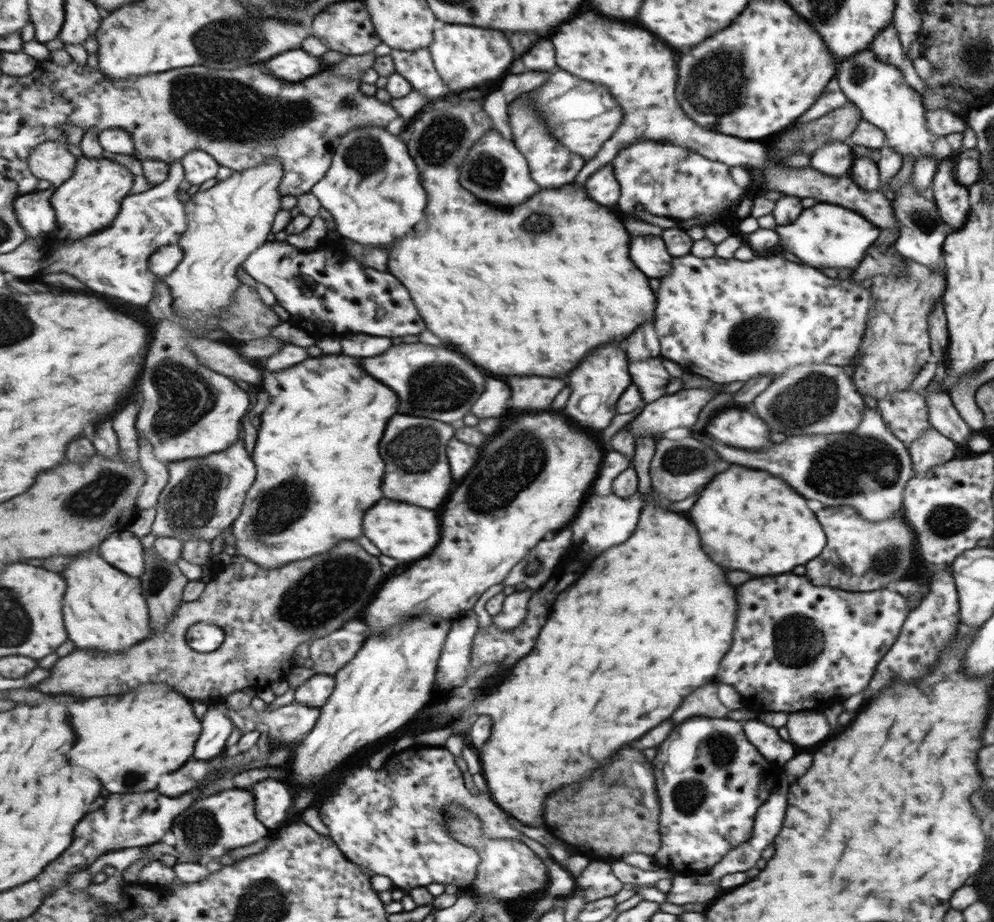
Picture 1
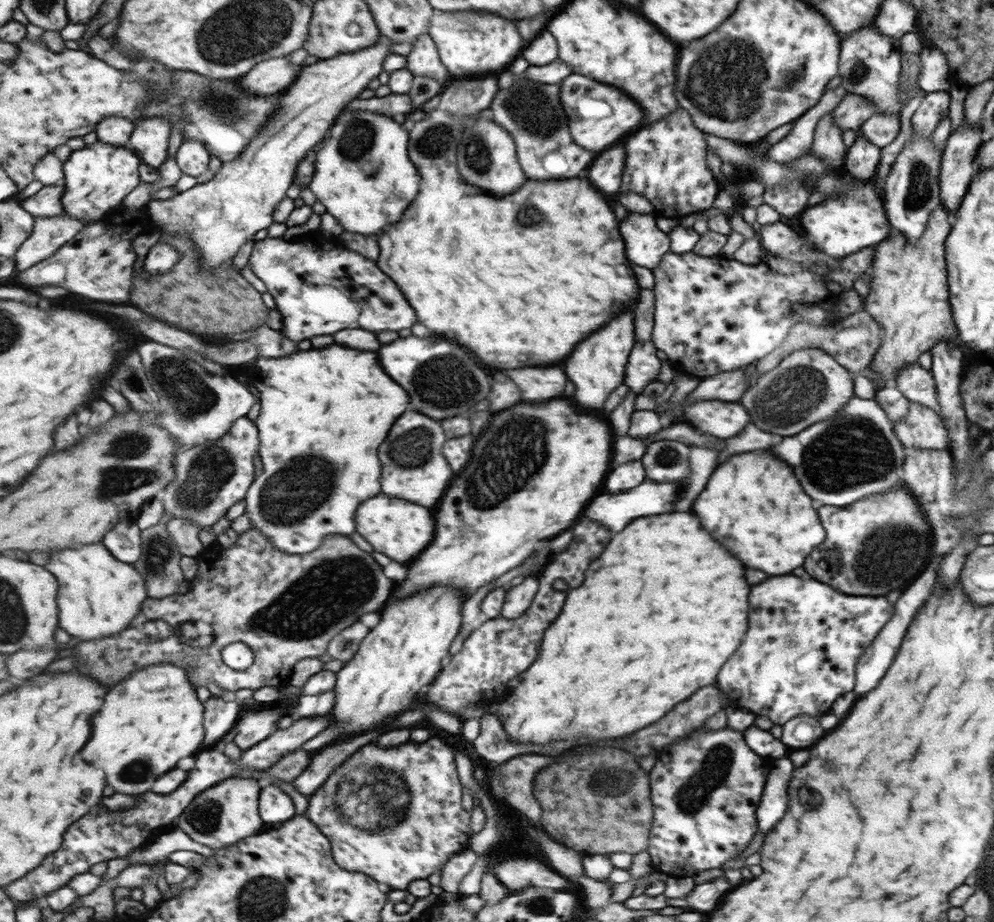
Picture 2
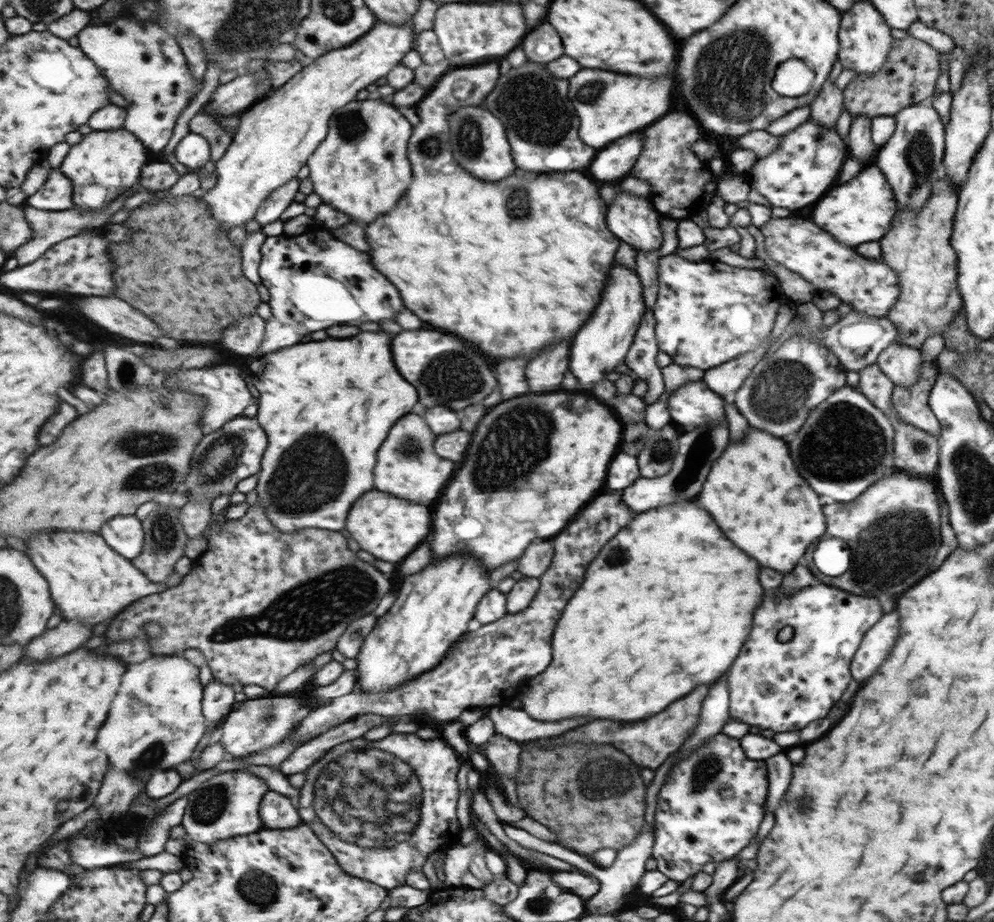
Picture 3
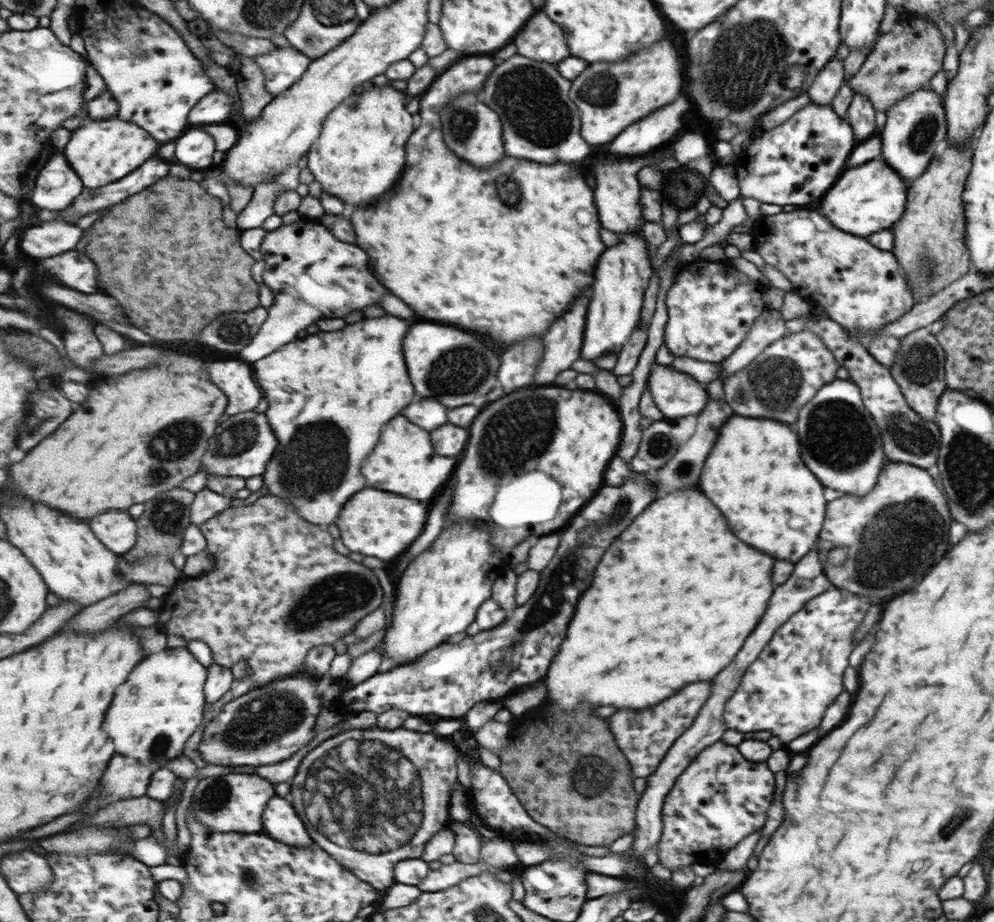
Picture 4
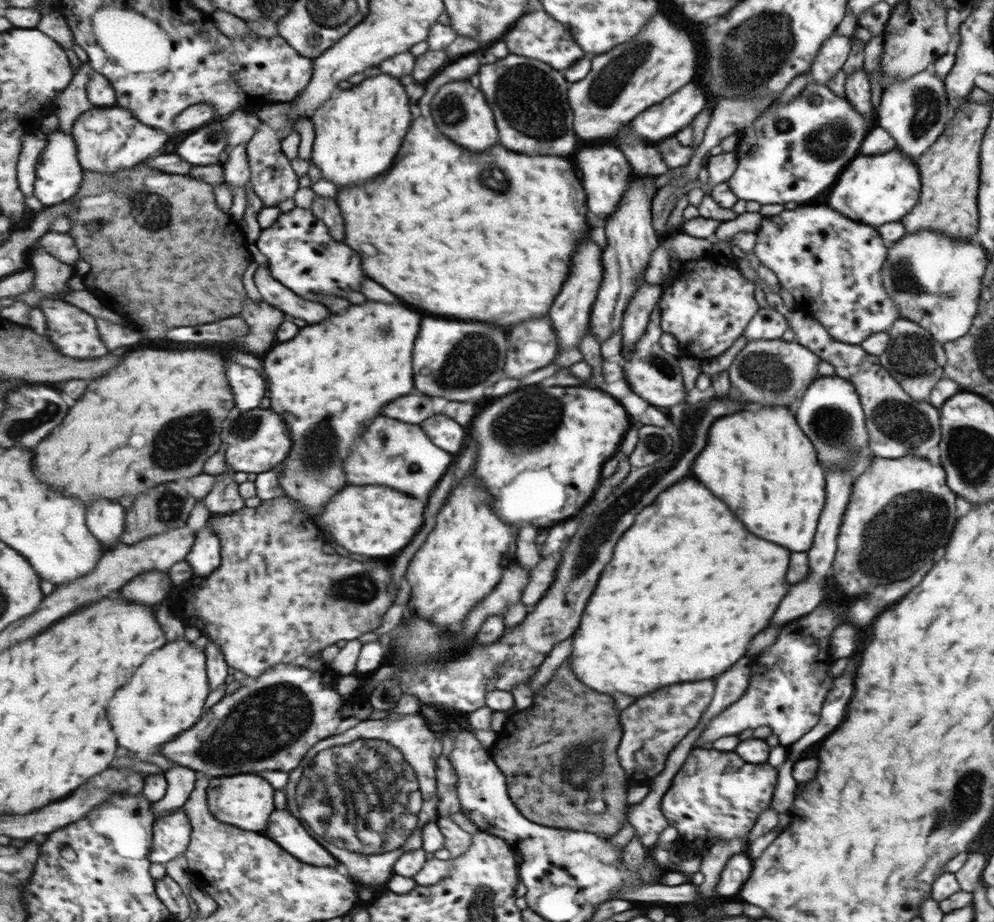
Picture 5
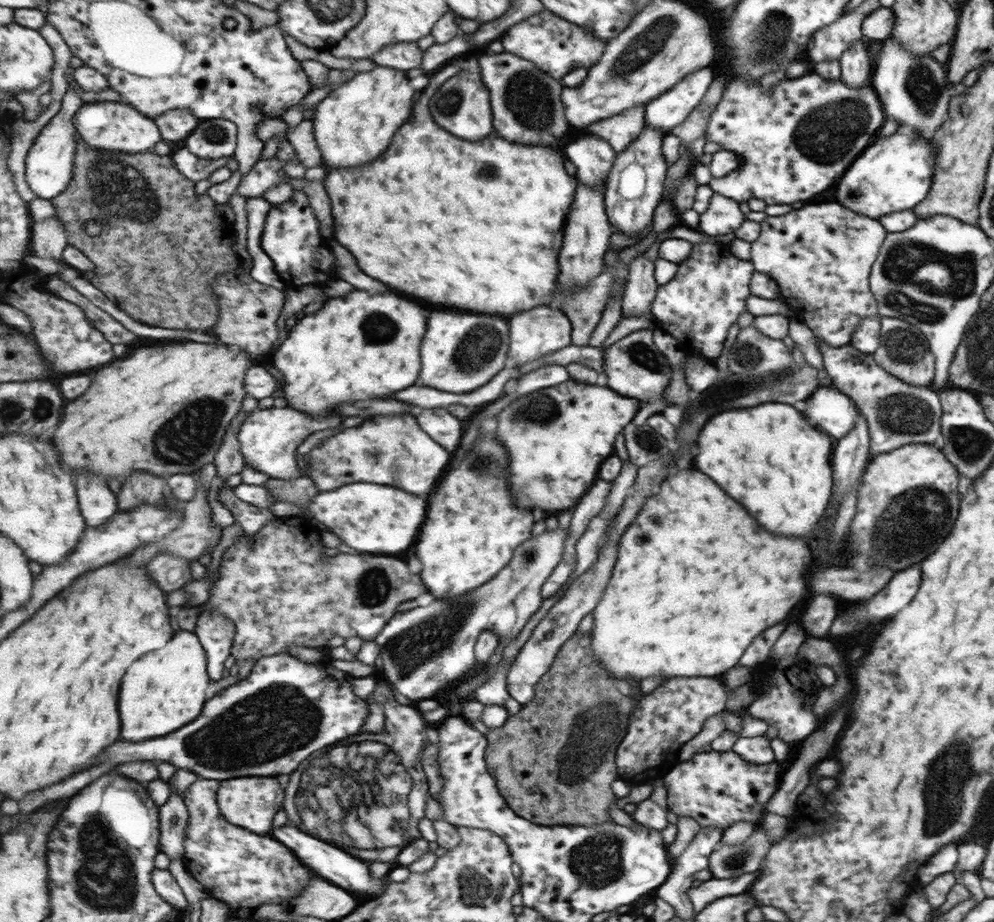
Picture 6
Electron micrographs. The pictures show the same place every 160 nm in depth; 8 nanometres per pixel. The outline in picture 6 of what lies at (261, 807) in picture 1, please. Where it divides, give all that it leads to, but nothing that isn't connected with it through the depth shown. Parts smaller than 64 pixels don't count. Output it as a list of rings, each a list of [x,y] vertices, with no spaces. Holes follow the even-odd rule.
[[[285,826],[285,828],[279,828],[279,830],[273,830],[273,834],[277,836],[277,840],[281,840],[285,846],[289,846],[293,852],[297,852],[297,856],[301,856],[301,862],[311,866],[317,874],[321,874],[323,878],[327,878],[329,882],[333,882],[334,885],[338,885],[352,895],[357,896],[360,900],[370,900],[383,896],[390,884],[389,878],[377,878],[371,874],[369,870],[369,864],[365,860],[359,860],[351,854],[347,854],[345,850],[341,848],[335,848],[319,838],[313,838],[305,832],[301,832],[299,828],[295,826]]]

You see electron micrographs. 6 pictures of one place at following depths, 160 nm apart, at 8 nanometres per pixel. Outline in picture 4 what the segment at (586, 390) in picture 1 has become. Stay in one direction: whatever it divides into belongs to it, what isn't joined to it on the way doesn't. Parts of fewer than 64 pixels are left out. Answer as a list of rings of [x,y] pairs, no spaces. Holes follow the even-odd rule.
[[[619,233],[619,242],[605,250],[601,256],[601,268],[597,268],[597,280],[589,288],[580,358],[593,360],[599,355],[621,352],[631,338],[643,313],[644,292],[652,276],[653,268],[648,258],[648,245],[639,233]]]

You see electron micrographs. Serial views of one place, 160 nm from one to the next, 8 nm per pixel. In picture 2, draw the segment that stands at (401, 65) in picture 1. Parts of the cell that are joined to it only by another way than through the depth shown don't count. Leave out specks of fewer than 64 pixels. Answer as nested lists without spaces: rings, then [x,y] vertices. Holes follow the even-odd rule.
[[[427,33],[421,35],[413,44],[408,56],[408,68],[415,76],[423,75],[447,84],[452,80],[451,74],[445,63],[441,60],[437,43]]]

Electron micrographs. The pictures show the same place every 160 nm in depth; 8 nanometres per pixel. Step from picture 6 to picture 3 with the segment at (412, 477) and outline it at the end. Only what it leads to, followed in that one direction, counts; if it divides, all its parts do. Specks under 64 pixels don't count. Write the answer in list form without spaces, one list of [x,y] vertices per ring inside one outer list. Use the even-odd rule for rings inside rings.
[[[419,414],[405,416],[405,420],[393,428],[389,440],[385,442],[385,448],[381,448],[381,460],[377,462],[377,488],[421,504],[429,504],[441,496],[453,478],[456,463],[442,457],[440,453],[435,454],[433,444],[437,436]]]

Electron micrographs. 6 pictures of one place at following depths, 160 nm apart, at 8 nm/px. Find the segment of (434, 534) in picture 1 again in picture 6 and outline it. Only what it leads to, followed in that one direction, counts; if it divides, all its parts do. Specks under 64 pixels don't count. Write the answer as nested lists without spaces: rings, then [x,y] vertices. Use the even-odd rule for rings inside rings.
[[[361,482],[347,484],[331,492],[320,492],[305,504],[276,500],[273,506],[269,506],[268,511],[270,517],[277,518],[300,516],[300,513],[306,511],[312,521],[324,524],[326,528],[339,534],[345,544],[359,552],[397,554],[407,550],[419,536],[419,530],[427,518],[427,502],[399,488]]]

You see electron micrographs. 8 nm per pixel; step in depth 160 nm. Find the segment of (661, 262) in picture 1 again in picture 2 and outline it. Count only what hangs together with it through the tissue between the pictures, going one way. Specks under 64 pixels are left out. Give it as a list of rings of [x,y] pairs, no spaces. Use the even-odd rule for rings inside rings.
[[[629,213],[621,220],[621,236],[625,238],[625,252],[633,264],[650,270],[657,266],[669,248],[668,236],[655,225],[655,214]]]

